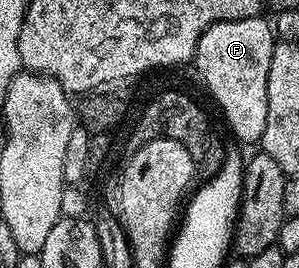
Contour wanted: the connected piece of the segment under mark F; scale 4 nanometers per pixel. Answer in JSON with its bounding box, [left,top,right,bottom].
[193,17,277,144]

